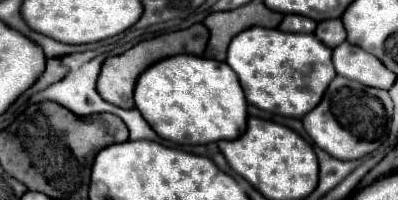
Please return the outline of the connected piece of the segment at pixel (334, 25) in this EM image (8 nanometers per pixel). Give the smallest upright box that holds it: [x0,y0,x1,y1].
[315,19,345,47]

